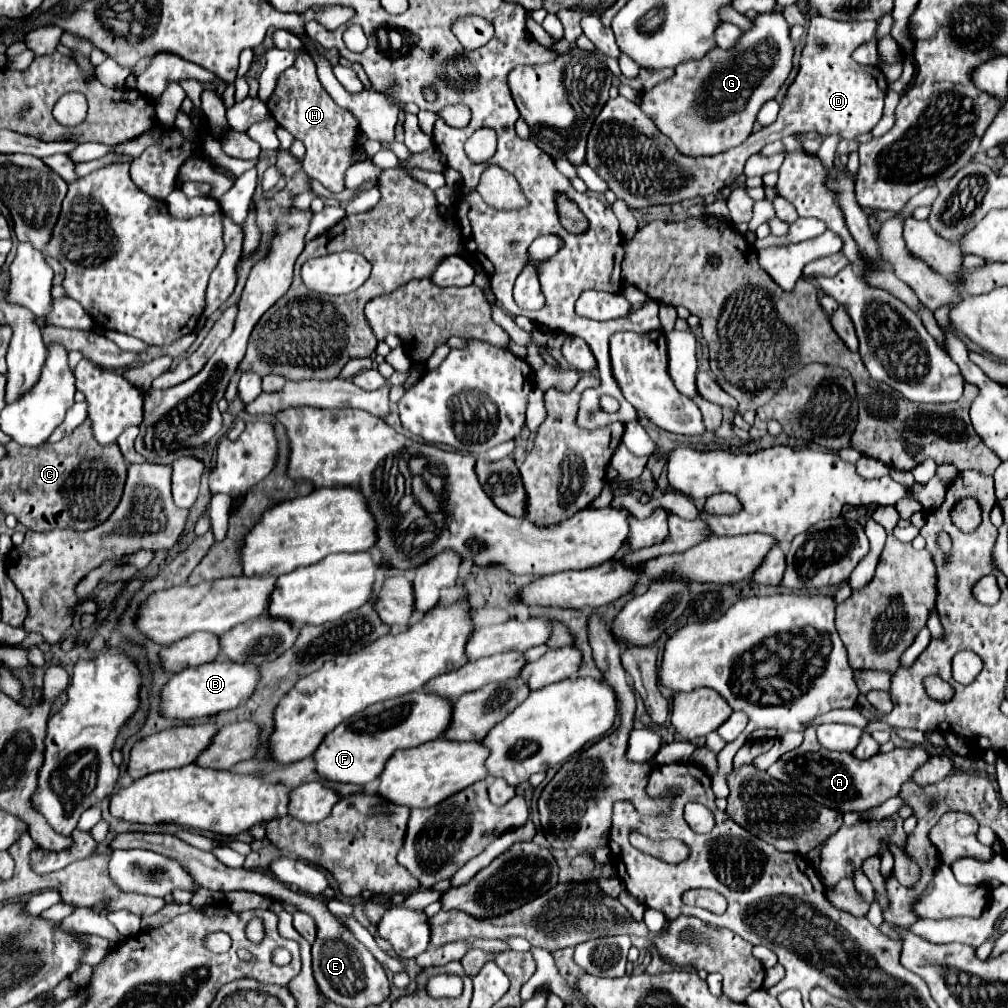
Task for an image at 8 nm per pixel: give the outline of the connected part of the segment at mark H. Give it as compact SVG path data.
M301 53L293 67L285 69L277 77L277 85L267 99L267 107L271 117L285 127L295 139L303 141L307 147L307 155L303 159L303 169L309 177L317 179L323 187L333 193L343 191L343 177L347 167L351 165L351 153L357 149L359 137L359 123L357 119L341 109L329 93L323 89L317 77L317 67L313 59Z

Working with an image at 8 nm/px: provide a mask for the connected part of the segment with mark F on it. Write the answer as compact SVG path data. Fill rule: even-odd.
M423 691L375 703L337 725L313 753L317 773L327 781L365 785L377 779L387 759L399 749L411 749L441 737L451 723L453 701Z

